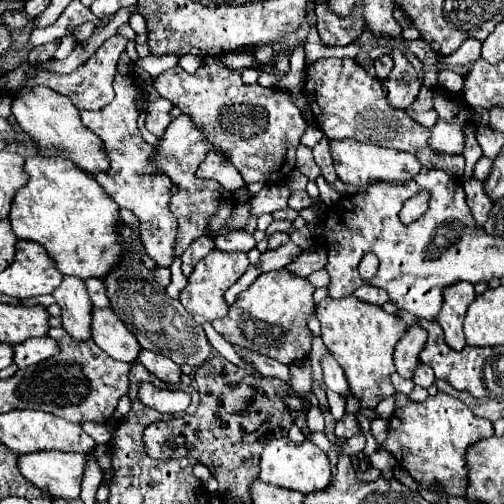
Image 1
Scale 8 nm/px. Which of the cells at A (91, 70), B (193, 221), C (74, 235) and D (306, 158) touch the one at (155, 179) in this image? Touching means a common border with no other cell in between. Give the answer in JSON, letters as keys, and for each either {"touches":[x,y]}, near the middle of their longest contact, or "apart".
{"A":{"touches":[109,102]},"B":{"touches":[177,225]},"C":{"touches":[106,191]},"D":"apart"}

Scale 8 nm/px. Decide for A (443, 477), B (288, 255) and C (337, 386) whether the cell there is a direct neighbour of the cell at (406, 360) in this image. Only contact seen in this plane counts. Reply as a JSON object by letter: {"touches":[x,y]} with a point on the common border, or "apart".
{"A":"apart","B":"apart","C":"apart"}

